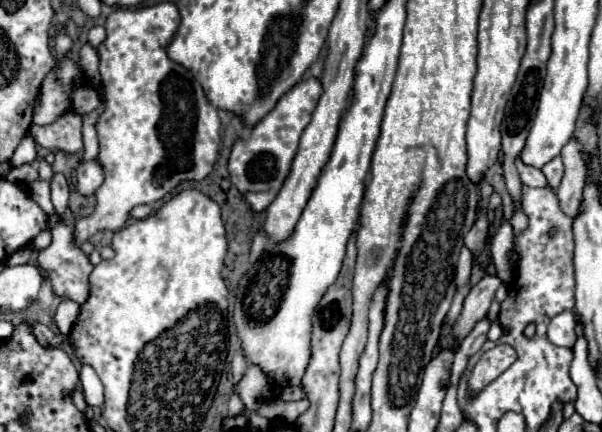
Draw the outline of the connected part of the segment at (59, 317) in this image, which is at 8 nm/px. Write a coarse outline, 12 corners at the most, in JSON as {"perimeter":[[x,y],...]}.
{"perimeter":[[60,302],[54,320],[62,334],[70,334],[80,312],[76,302]]}

